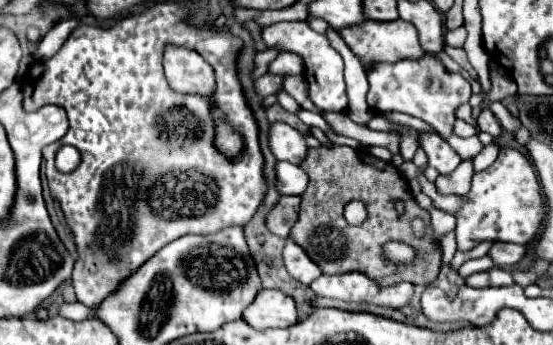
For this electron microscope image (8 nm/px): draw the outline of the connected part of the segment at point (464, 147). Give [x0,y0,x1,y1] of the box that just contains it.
[367,55,483,160]

